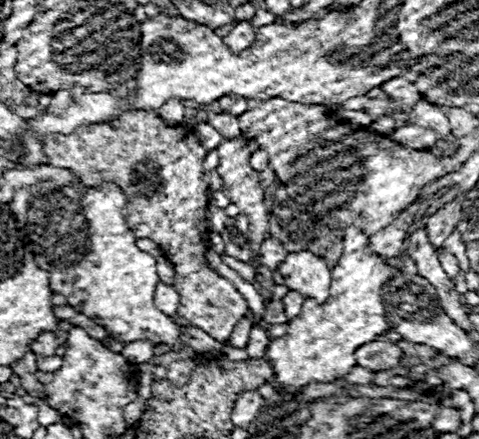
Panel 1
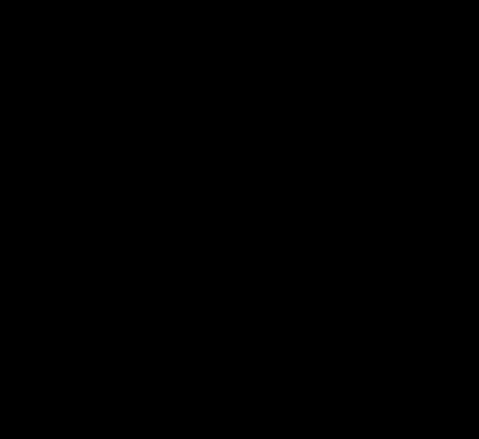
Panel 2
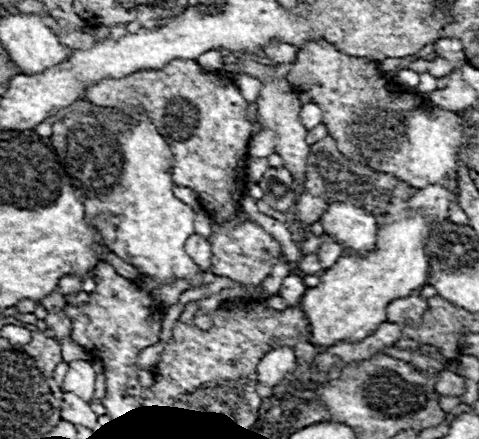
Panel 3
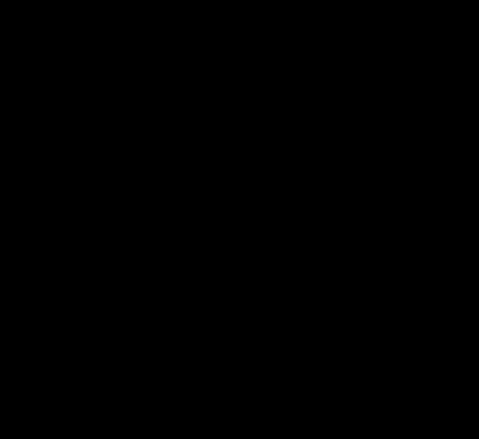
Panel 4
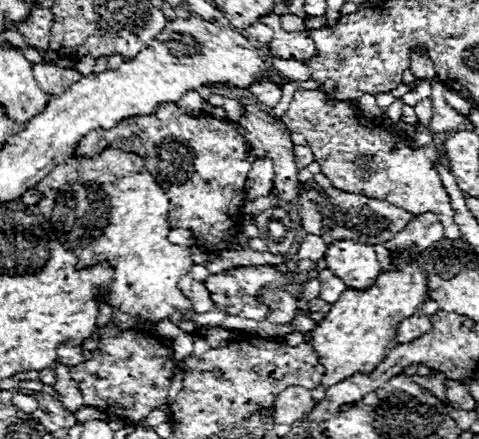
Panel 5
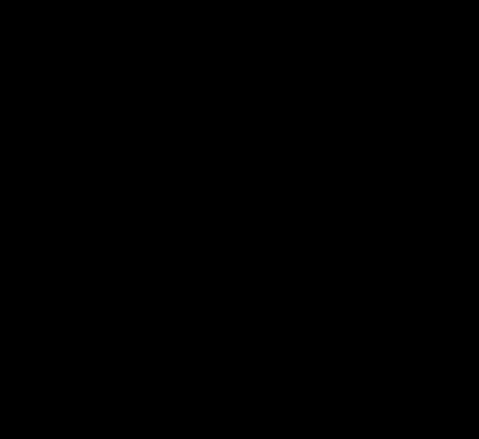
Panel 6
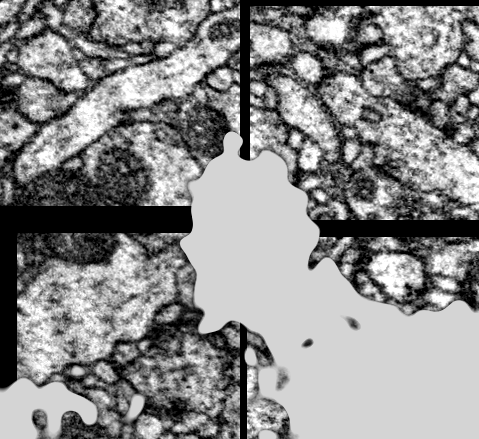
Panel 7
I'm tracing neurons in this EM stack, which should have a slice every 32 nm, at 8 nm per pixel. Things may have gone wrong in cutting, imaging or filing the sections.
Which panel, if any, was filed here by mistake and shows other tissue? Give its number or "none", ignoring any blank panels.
none

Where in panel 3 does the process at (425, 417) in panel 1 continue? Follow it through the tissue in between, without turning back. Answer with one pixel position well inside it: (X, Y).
(379, 398)

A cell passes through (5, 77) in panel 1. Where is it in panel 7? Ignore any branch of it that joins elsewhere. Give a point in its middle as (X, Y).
(77, 19)

